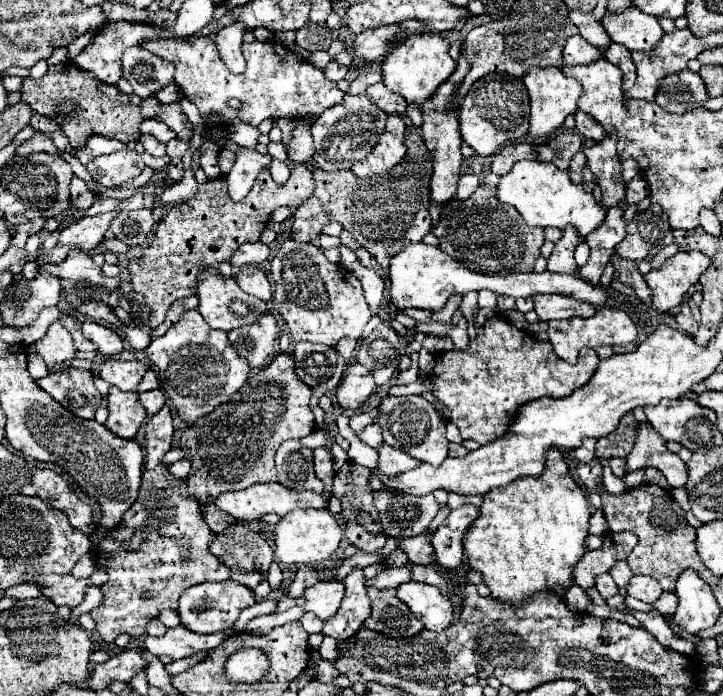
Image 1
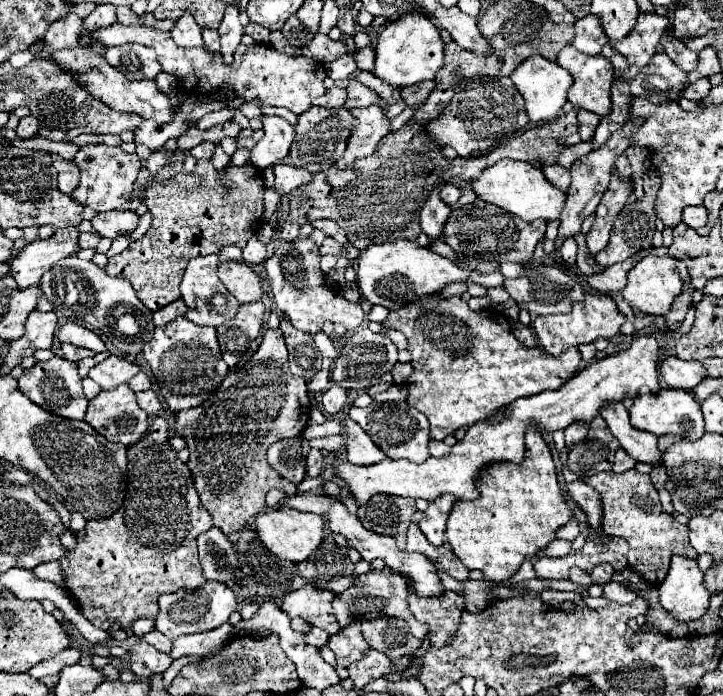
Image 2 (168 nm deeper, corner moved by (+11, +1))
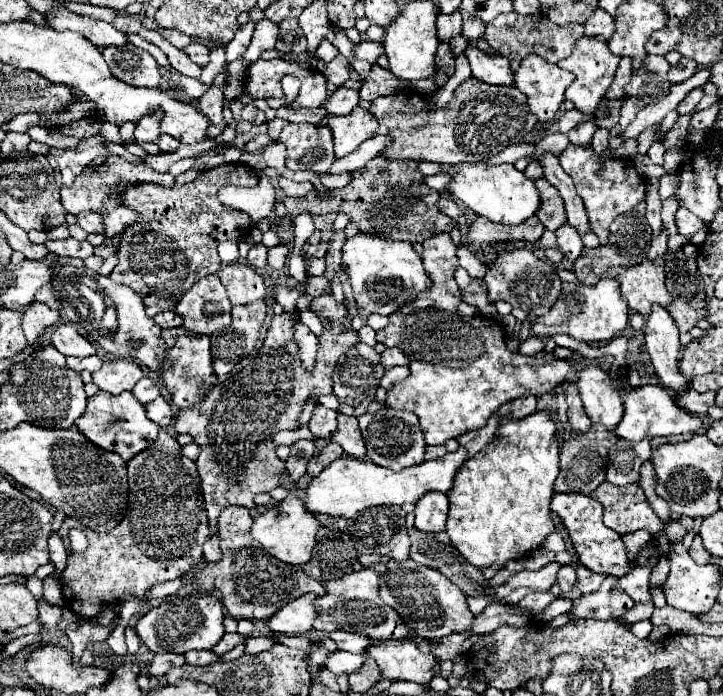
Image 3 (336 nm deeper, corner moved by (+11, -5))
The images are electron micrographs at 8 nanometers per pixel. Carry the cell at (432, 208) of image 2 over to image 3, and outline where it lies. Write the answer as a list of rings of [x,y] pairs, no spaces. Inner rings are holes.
[[[448,233],[424,241],[422,263],[432,279],[432,287],[392,313],[390,323],[378,331],[378,341],[400,351],[412,349],[410,375],[386,391],[384,405],[416,413],[426,445],[444,445],[462,433],[478,431],[502,403],[526,393],[550,393],[558,383],[566,381],[570,373],[566,359],[554,359],[545,352],[532,357],[512,353],[506,349],[504,331],[494,319],[458,315],[460,289],[454,281],[458,259],[456,245]]]

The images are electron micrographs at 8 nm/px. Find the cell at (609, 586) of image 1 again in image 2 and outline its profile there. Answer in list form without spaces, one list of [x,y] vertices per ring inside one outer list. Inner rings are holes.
[[[572,567],[570,569],[570,581],[576,581],[576,583],[580,583],[584,587],[590,587],[594,583],[592,577],[588,577],[588,573],[582,571],[582,569],[578,569],[578,567]]]

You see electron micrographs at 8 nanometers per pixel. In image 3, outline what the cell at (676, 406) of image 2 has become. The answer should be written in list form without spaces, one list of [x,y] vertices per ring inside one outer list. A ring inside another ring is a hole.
[[[642,385],[642,387],[634,387],[628,393],[622,395],[622,405],[624,405],[624,417],[622,421],[616,425],[614,435],[626,441],[642,441],[642,439],[652,439],[656,435],[674,435],[674,433],[696,433],[698,427],[702,425],[702,421],[692,415],[686,413],[684,409],[680,409],[674,399],[668,395],[668,391],[660,385]]]

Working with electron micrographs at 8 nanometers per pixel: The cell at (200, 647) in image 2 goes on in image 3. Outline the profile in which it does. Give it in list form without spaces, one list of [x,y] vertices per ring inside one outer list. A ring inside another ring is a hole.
[[[224,633],[224,637],[220,639],[220,643],[212,651],[218,653],[218,655],[224,655],[224,653],[232,651],[236,645],[244,643],[244,641],[246,641],[246,635],[240,635],[240,633]]]

